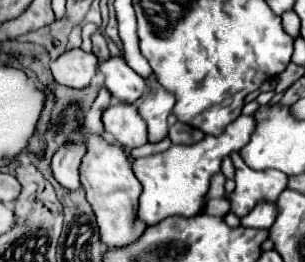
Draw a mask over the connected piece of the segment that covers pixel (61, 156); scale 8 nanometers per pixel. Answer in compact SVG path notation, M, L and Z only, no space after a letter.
M65 144L51 158L53 178L67 190L79 188L79 160L83 158L81 144Z

